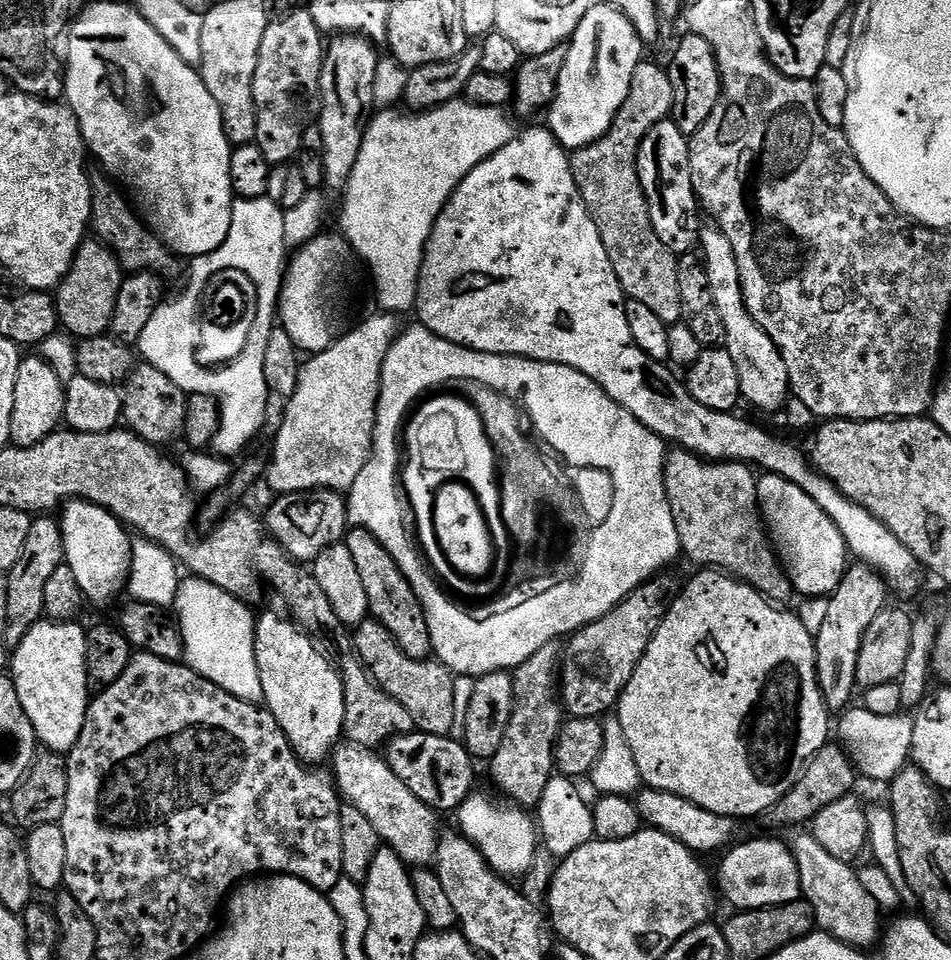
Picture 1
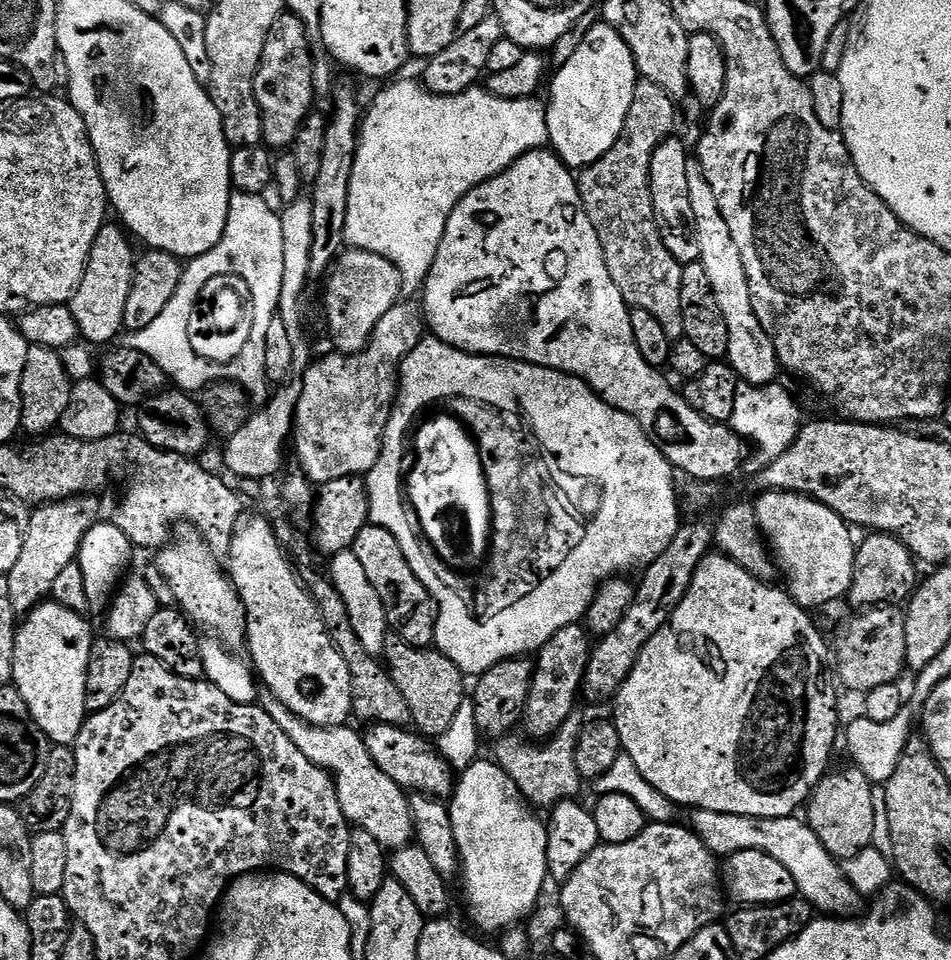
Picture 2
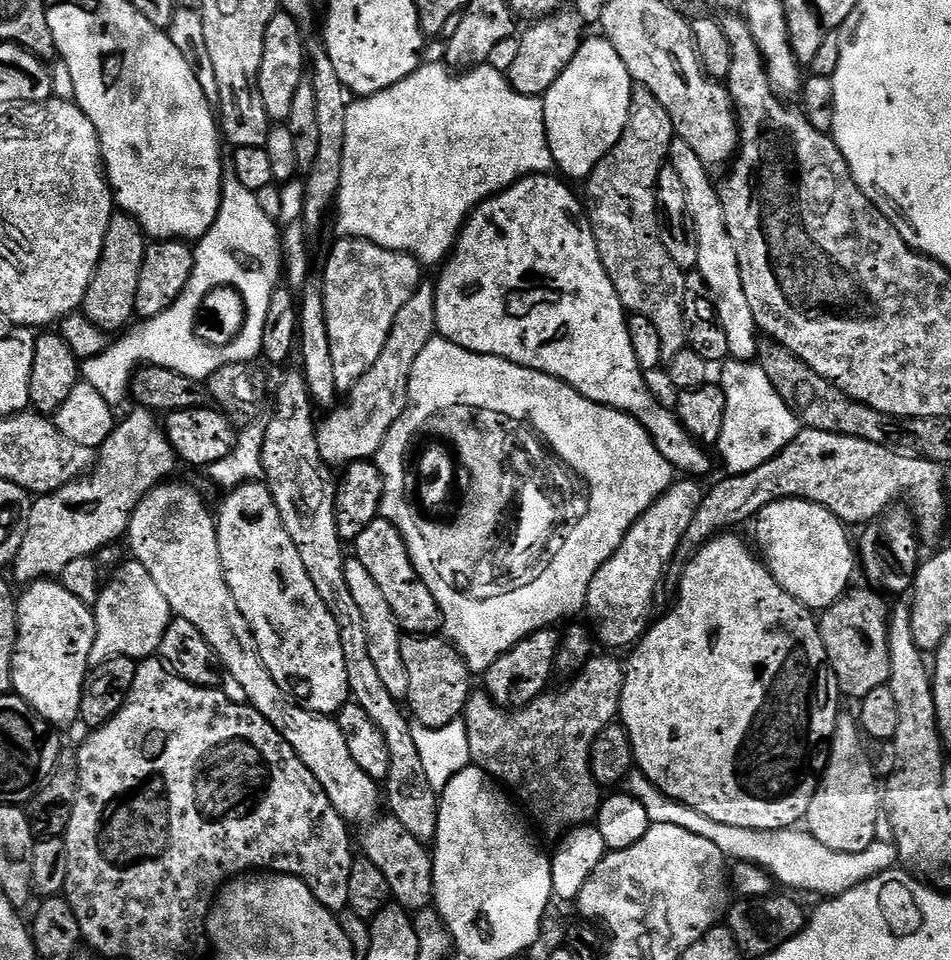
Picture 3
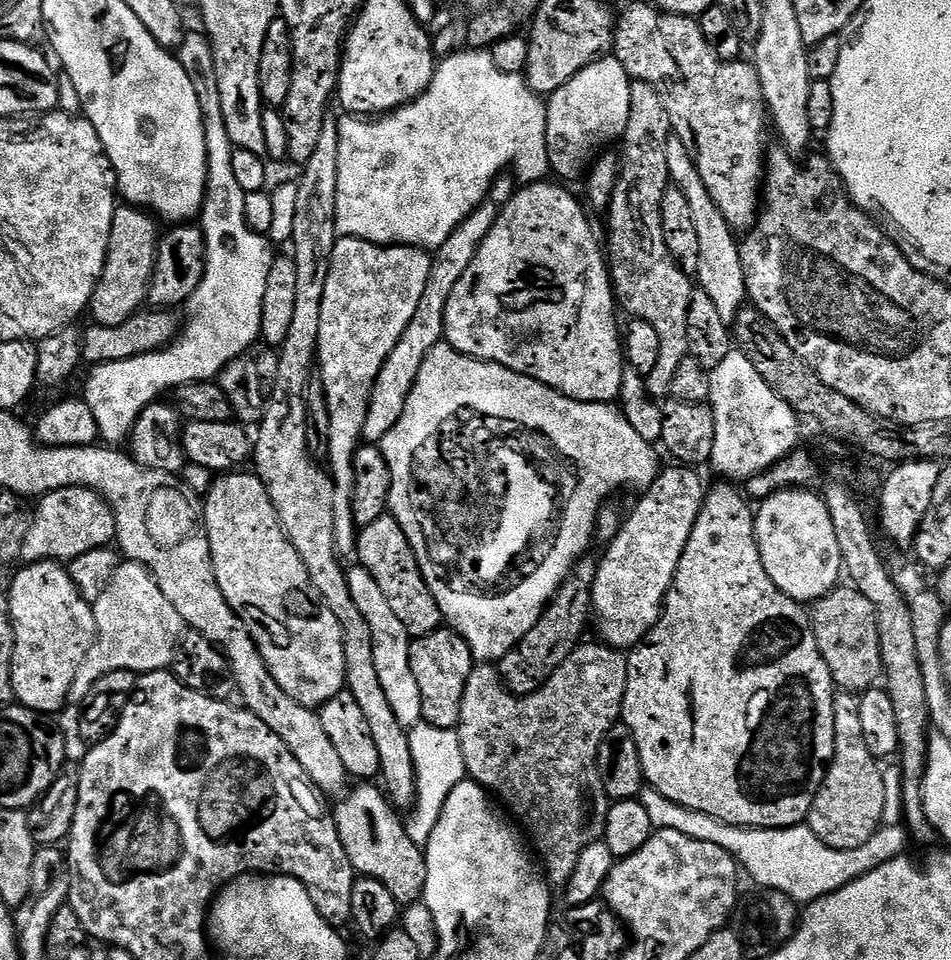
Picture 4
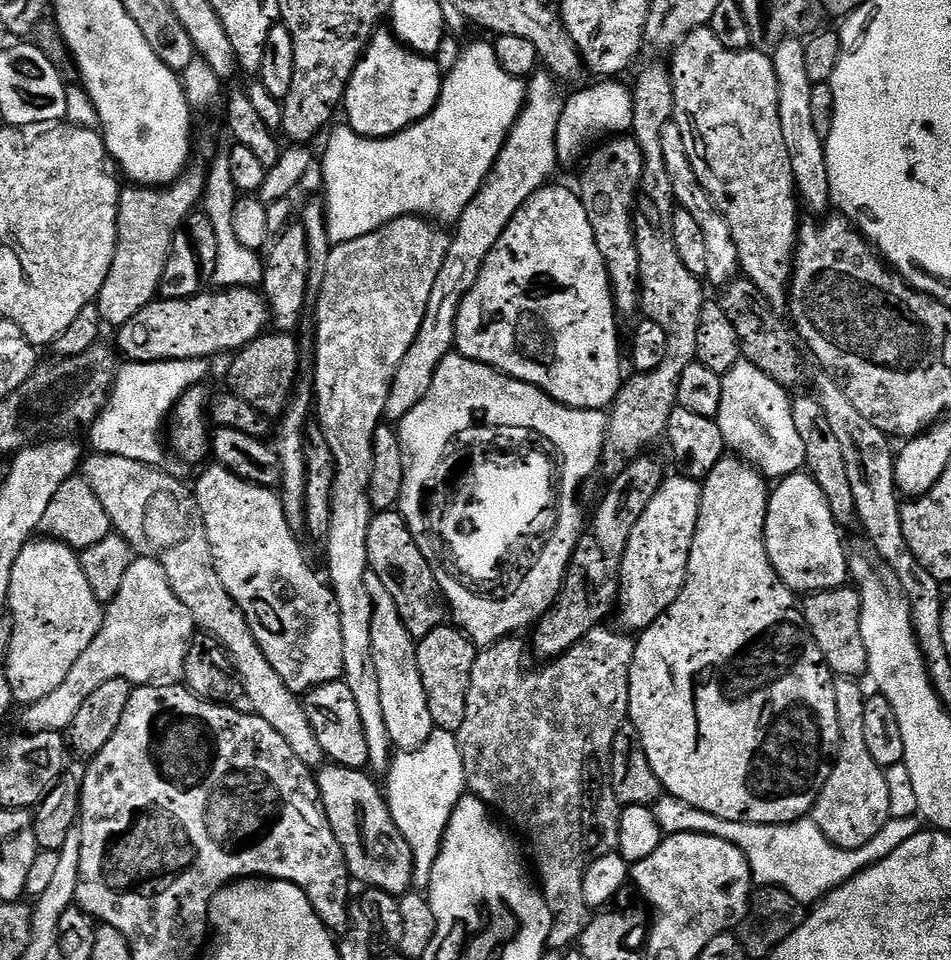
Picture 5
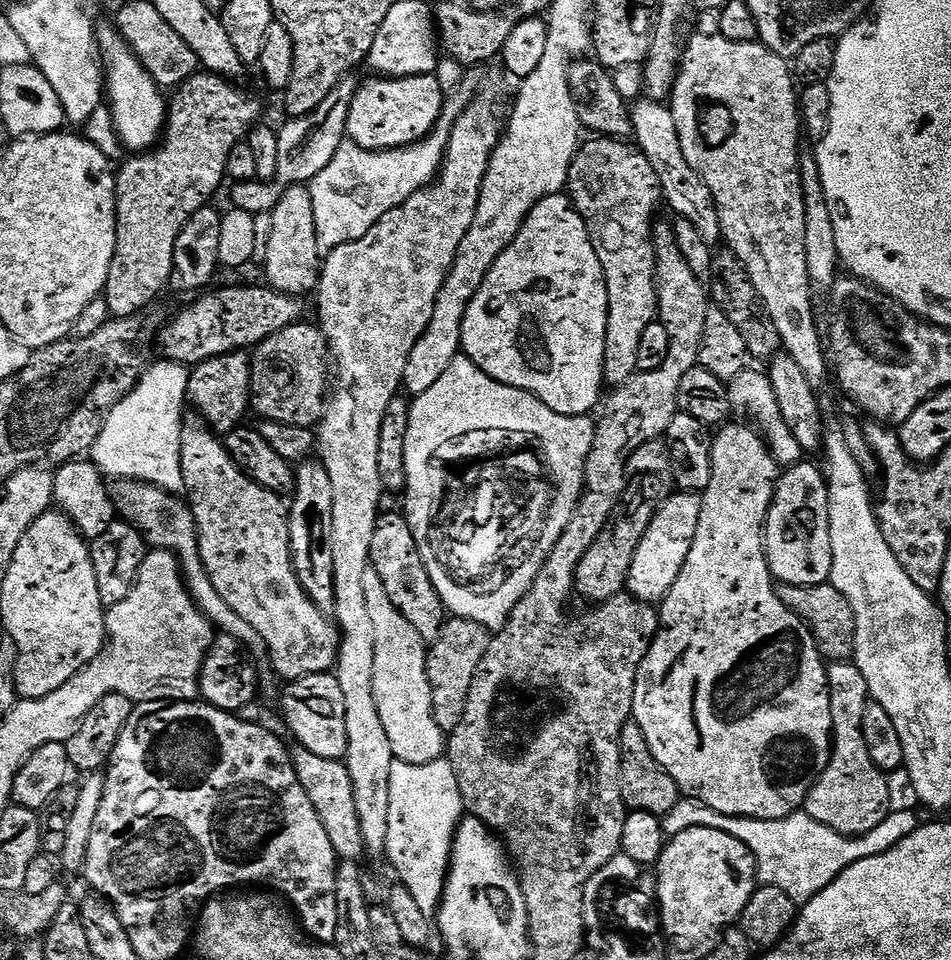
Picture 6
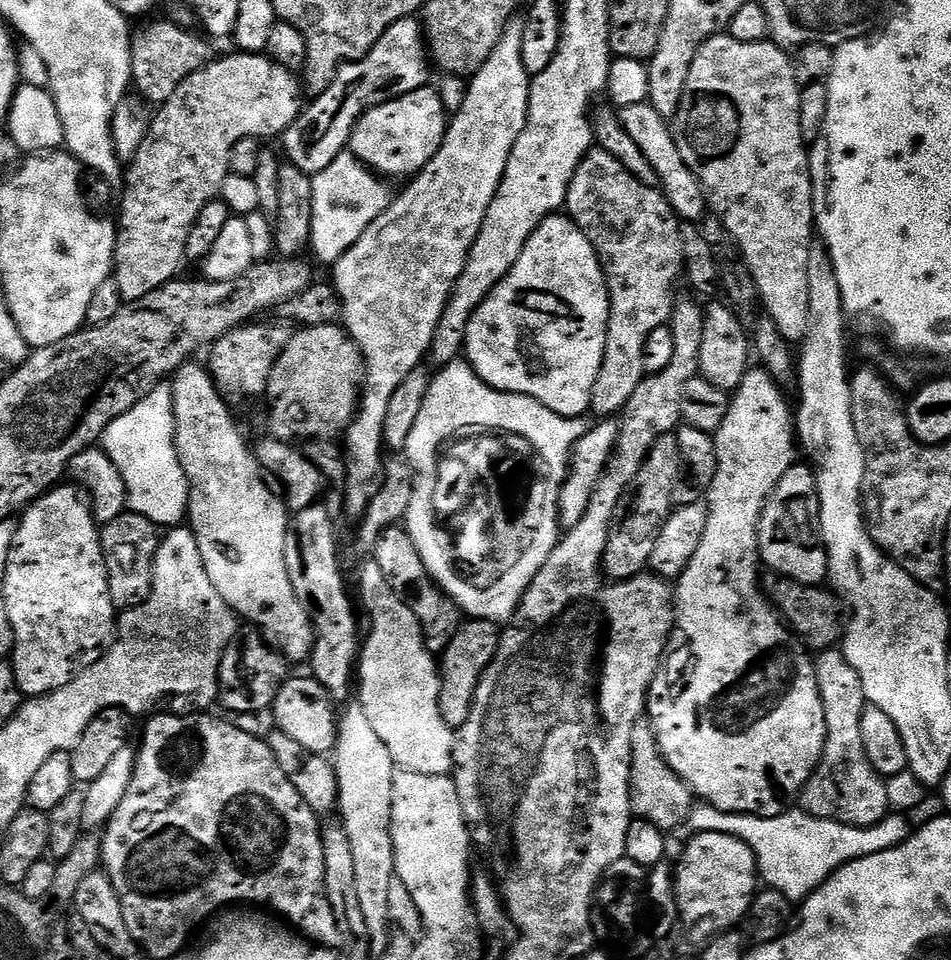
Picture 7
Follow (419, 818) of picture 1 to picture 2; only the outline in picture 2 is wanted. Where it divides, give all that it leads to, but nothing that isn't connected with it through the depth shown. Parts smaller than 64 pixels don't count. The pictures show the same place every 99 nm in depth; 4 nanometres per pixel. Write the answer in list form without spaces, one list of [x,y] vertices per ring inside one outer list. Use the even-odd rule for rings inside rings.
[[[271,694],[265,695],[262,707],[274,722],[320,768],[331,772],[336,781],[338,802],[342,806],[344,816],[349,825],[355,826],[359,831],[378,838],[378,842],[385,850],[395,850],[409,847],[413,843],[412,815],[408,810],[409,797],[405,789],[400,788],[370,758],[370,750],[366,750],[363,735],[355,732],[352,726],[343,728],[315,728],[304,720],[299,720],[294,713],[286,710],[282,702],[278,702]]]

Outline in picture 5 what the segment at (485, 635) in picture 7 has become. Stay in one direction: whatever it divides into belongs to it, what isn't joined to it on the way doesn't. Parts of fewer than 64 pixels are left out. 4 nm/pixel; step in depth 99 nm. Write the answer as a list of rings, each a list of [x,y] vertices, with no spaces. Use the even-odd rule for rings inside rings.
[[[441,626],[430,630],[426,638],[419,640],[416,646],[416,661],[418,674],[422,674],[422,686],[426,690],[426,702],[430,706],[433,725],[439,731],[457,733],[462,721],[466,719],[466,694],[470,686],[470,670],[474,670],[478,649],[459,627],[448,627]]]

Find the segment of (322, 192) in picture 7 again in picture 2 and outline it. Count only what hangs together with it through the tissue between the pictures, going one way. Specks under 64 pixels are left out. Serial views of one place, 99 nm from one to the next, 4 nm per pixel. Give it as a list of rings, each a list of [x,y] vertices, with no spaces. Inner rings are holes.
[[[397,79],[395,82],[389,83],[387,86],[389,88],[384,88],[380,93],[377,94],[376,97],[372,100],[372,105],[367,105],[366,111],[362,116],[362,123],[359,127],[360,130],[360,145],[356,147],[356,157],[354,158],[354,174],[350,178],[350,206],[346,206],[346,234],[344,235],[345,241],[351,247],[361,248],[362,250],[366,250],[370,254],[378,254],[382,258],[386,258],[388,261],[395,266],[396,269],[400,272],[400,286],[403,292],[403,295],[408,298],[412,298],[412,296],[421,291],[424,286],[424,280],[428,276],[428,271],[430,270],[430,266],[434,262],[434,254],[438,254],[438,246],[442,242],[442,234],[444,233],[444,227],[446,226],[446,222],[450,218],[450,214],[454,210],[454,206],[458,206],[458,202],[462,202],[462,198],[466,198],[466,194],[470,194],[470,190],[474,190],[479,186],[482,182],[486,182],[490,178],[494,178],[498,174],[502,174],[509,166],[512,165],[514,161],[520,156],[525,156],[527,152],[535,152],[537,150],[543,149],[545,145],[548,144],[548,109],[545,107],[543,103],[539,104],[539,99],[529,98],[526,100],[507,100],[506,98],[498,98],[494,94],[490,94],[483,87],[473,86],[465,90],[462,94],[454,94],[453,96],[436,96],[432,92],[429,92],[427,88],[424,87],[423,83],[410,80],[404,81],[402,79]]]

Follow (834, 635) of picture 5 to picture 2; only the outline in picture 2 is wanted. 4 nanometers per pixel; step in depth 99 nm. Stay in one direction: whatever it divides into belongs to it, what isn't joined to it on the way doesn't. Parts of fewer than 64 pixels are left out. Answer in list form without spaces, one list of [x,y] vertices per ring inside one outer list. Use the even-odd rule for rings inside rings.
[[[872,606],[860,610],[836,636],[836,672],[840,680],[852,692],[863,694],[878,690],[878,686],[895,684],[906,672],[905,613],[896,606]]]

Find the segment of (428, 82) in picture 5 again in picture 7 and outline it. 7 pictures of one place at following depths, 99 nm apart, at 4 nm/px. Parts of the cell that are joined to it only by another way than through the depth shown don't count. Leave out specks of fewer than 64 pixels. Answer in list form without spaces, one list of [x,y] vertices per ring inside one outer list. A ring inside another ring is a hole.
[[[425,86],[397,100],[374,106],[354,126],[350,151],[360,163],[381,177],[411,178],[424,169],[438,154],[446,138],[450,116],[444,111],[437,89]]]

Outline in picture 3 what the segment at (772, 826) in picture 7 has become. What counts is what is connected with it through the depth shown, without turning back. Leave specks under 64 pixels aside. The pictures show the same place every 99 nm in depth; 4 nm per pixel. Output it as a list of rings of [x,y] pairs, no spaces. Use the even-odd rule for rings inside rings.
[[[639,770],[629,774],[626,791],[629,796],[638,798],[642,806],[646,806],[646,814],[653,824],[682,826],[682,830],[690,830],[690,834],[698,834],[698,838],[710,838],[710,842],[714,842],[714,846],[718,846],[729,861],[755,864],[757,868],[764,869],[777,885],[785,884],[800,892],[817,892],[820,898],[846,894],[846,890],[854,890],[854,886],[882,872],[893,871],[898,864],[895,843],[877,842],[866,846],[866,850],[858,850],[858,854],[842,854],[838,850],[830,850],[830,846],[822,846],[822,842],[815,840],[807,830],[779,828],[776,832],[763,832],[719,824],[706,818],[706,814],[698,814],[698,810],[690,810],[690,806],[665,796]]]

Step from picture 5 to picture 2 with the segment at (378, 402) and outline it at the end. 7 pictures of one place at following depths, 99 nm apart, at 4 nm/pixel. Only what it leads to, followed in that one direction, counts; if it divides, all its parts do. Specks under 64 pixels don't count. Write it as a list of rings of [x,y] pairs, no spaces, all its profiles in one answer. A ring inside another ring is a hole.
[[[349,247],[336,257],[327,277],[328,289],[324,292],[324,312],[328,315],[328,332],[332,335],[332,344],[337,353],[352,356],[361,352],[368,341],[372,339],[379,319],[383,318],[386,310],[398,303],[402,296],[400,272],[386,258],[378,254],[370,254],[361,248]]]

